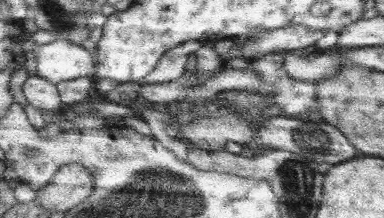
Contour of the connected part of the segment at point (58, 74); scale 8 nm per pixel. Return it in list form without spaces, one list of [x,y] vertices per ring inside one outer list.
[[[54,40],[40,48],[38,78],[44,78],[56,86],[60,82],[74,82],[78,78],[96,80],[96,70],[96,56],[68,40]]]

